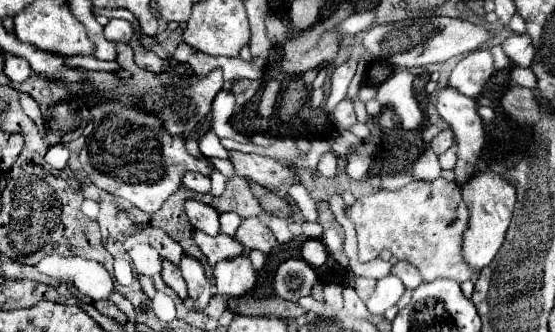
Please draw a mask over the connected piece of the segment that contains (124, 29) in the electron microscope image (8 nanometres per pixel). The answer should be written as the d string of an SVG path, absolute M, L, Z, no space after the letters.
M110 19L110 23L104 27L104 35L108 41L128 43L134 35L134 29L132 29L130 21L126 21L126 19Z

